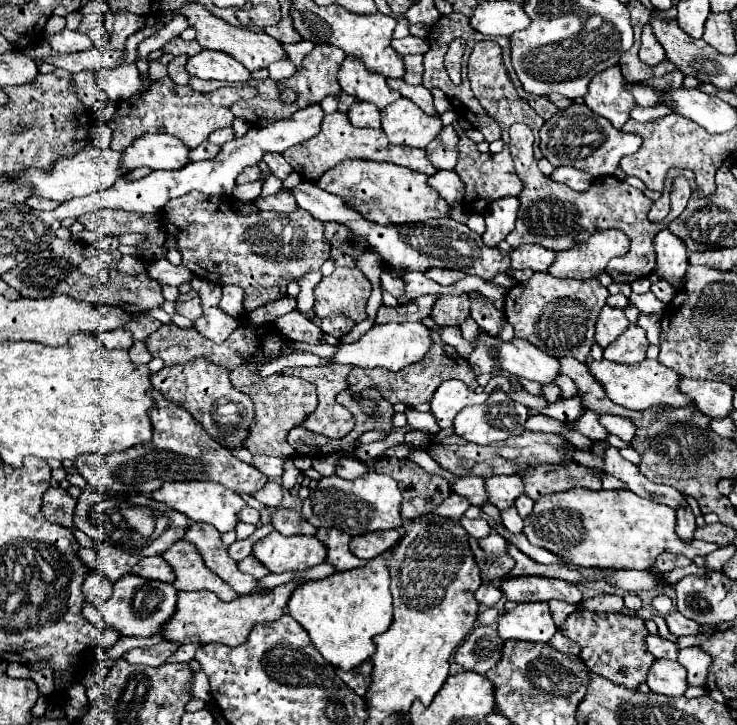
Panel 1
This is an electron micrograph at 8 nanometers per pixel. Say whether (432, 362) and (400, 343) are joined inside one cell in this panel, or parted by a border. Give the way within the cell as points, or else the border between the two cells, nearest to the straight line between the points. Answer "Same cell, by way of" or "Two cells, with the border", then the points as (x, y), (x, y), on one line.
Two cells, with the border (353, 367), (381, 368), (390, 372), (398, 372), (398, 370), (406, 366), (422, 361), (422, 358), (433, 346), (431, 331), (428, 328)

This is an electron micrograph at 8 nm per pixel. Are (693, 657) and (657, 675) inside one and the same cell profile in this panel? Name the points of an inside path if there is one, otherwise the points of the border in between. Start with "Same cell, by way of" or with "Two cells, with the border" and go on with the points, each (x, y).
Two cells, with the border (677, 660), (686, 669), (686, 678), (689, 687)

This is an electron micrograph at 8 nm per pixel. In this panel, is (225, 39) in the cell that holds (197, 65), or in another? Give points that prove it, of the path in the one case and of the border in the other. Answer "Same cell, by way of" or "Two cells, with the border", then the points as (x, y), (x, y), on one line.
Two cells, with the border (203, 49), (213, 51), (219, 50), (225, 52), (226, 54), (230, 54), (230, 56), (233, 56), (238, 62), (241, 62), (251, 73)

